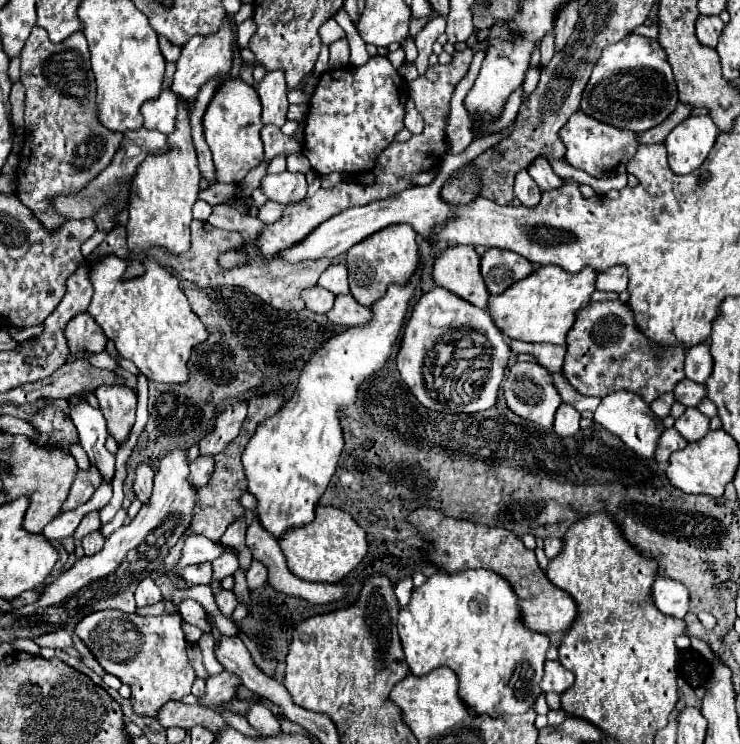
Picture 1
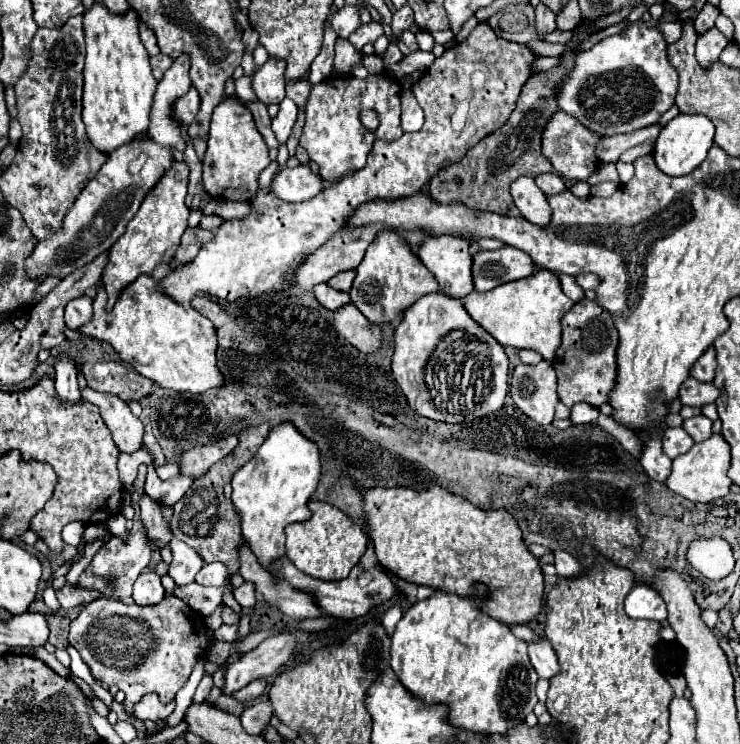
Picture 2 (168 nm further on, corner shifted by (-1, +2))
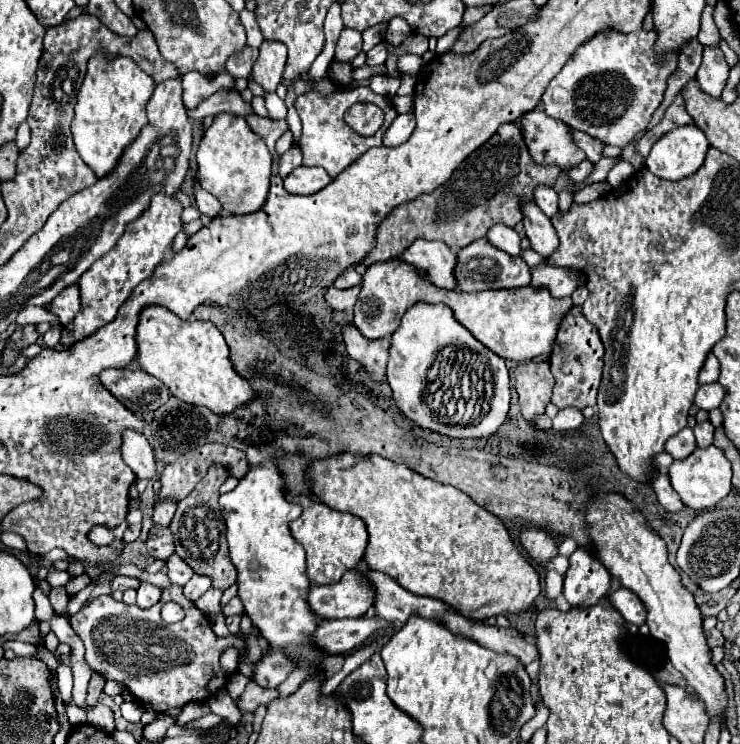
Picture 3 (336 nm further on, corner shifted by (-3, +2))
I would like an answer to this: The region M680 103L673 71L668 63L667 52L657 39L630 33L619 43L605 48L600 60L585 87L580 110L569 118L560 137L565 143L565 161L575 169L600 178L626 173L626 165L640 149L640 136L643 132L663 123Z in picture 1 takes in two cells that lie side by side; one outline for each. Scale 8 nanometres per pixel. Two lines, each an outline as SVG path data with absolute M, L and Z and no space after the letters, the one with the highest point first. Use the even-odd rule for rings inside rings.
M630 33L619 43L605 48L585 87L580 111L597 121L640 135L663 123L680 103L667 52L657 39Z
M580 110L569 118L564 129L561 129L560 132L560 137L566 148L565 161L575 169L583 170L596 178L626 173L626 165L633 160L633 156L642 146L640 136L637 132L618 129L613 125L597 121Z

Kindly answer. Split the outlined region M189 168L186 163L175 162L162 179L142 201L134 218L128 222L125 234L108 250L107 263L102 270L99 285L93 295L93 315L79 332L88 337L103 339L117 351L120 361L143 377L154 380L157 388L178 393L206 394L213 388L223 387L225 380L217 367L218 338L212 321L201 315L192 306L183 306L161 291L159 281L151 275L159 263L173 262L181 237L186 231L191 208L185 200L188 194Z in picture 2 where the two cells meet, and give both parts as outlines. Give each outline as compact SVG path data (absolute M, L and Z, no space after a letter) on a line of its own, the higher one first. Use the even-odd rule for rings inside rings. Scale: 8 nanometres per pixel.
M175 162L162 179L142 201L134 218L128 222L125 234L108 250L107 263L102 270L99 284L107 293L106 310L114 308L123 289L134 283L141 275L150 276L159 263L173 262L181 237L186 231L191 208L185 200L188 194L189 168L186 163Z
M141 275L134 283L123 289L114 308L109 312L105 308L107 293L102 284L97 286L96 292L98 295L93 295L93 315L79 328L82 335L107 341L117 351L121 362L135 369L143 377L154 380L157 388L203 395L209 389L224 386L225 380L217 367L218 338L212 321L198 313L192 306L180 305L167 297L161 291L158 280L152 276Z

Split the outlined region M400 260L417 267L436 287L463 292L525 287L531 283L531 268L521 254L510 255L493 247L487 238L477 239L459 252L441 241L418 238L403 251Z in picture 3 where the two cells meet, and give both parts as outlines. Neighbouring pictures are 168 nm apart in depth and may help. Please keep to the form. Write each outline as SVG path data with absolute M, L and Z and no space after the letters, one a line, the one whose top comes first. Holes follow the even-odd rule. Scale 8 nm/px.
M418 238L403 251L400 260L417 267L436 287L457 290L454 274L459 252L441 241Z
M487 238L477 239L459 251L454 274L457 279L457 290L463 292L518 288L531 283L531 268L522 259L521 254L510 255L493 247Z

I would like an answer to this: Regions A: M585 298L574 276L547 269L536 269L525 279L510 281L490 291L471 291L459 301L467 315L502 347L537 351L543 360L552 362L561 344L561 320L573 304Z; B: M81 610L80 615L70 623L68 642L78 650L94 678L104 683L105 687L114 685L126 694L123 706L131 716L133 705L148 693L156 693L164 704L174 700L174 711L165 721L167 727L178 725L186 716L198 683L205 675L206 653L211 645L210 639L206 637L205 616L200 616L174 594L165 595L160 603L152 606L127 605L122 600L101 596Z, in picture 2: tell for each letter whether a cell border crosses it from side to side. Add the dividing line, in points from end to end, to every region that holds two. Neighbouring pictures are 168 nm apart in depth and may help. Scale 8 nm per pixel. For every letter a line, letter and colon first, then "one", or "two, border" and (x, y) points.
A: two, border (554, 272), (559, 280), (561, 290), (574, 303)
B: two, border (205, 658), (202, 657), (196, 663), (186, 681), (174, 695), (174, 699)

